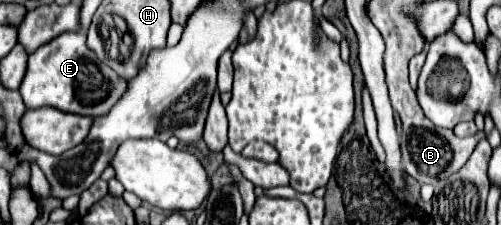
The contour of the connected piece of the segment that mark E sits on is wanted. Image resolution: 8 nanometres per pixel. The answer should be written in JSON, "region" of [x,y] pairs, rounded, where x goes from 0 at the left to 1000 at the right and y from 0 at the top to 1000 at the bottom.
{"region":[[[128,142],[56,249],[56,302],[40,373],[40,418],[52,480],[108,471],[116,489],[192,524],[212,507],[212,489],[236,453],[236,427],[248,418],[251,382],[255,364],[228,347],[228,320],[188,258],[188,231],[172,204],[172,151]]]}

